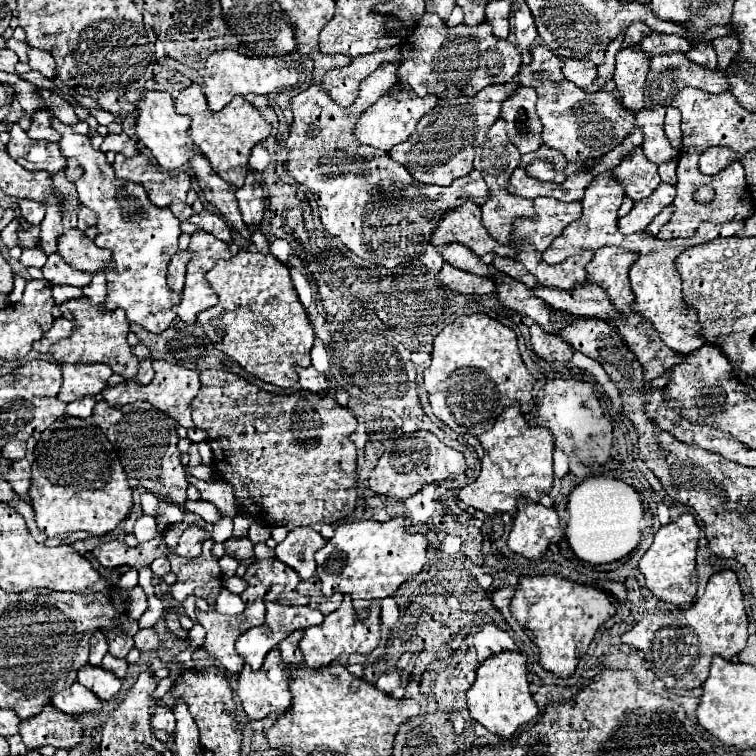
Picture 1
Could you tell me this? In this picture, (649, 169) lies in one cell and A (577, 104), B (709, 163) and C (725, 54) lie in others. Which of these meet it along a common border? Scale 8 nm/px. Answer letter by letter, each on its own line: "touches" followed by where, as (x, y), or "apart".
A: touches (650, 160)
B: apart
C: apart

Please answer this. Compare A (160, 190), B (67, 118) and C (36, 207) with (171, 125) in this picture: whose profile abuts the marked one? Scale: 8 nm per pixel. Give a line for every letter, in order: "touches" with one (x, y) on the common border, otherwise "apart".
A: touches (167, 170)
B: apart
C: apart

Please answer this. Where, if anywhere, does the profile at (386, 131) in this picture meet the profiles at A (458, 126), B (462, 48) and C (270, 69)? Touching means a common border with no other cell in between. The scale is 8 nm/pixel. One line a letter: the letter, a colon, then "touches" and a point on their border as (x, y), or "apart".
A: touches (415, 127)
B: touches (414, 91)
C: apart

